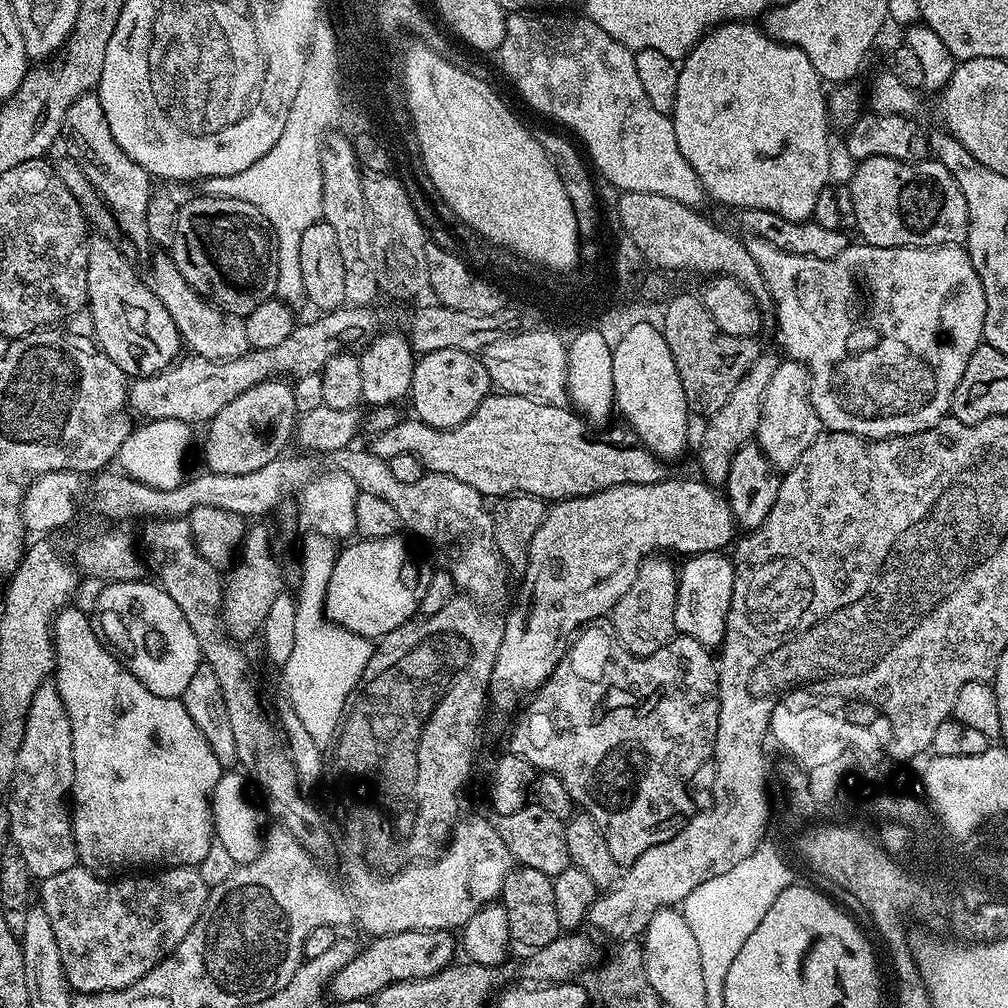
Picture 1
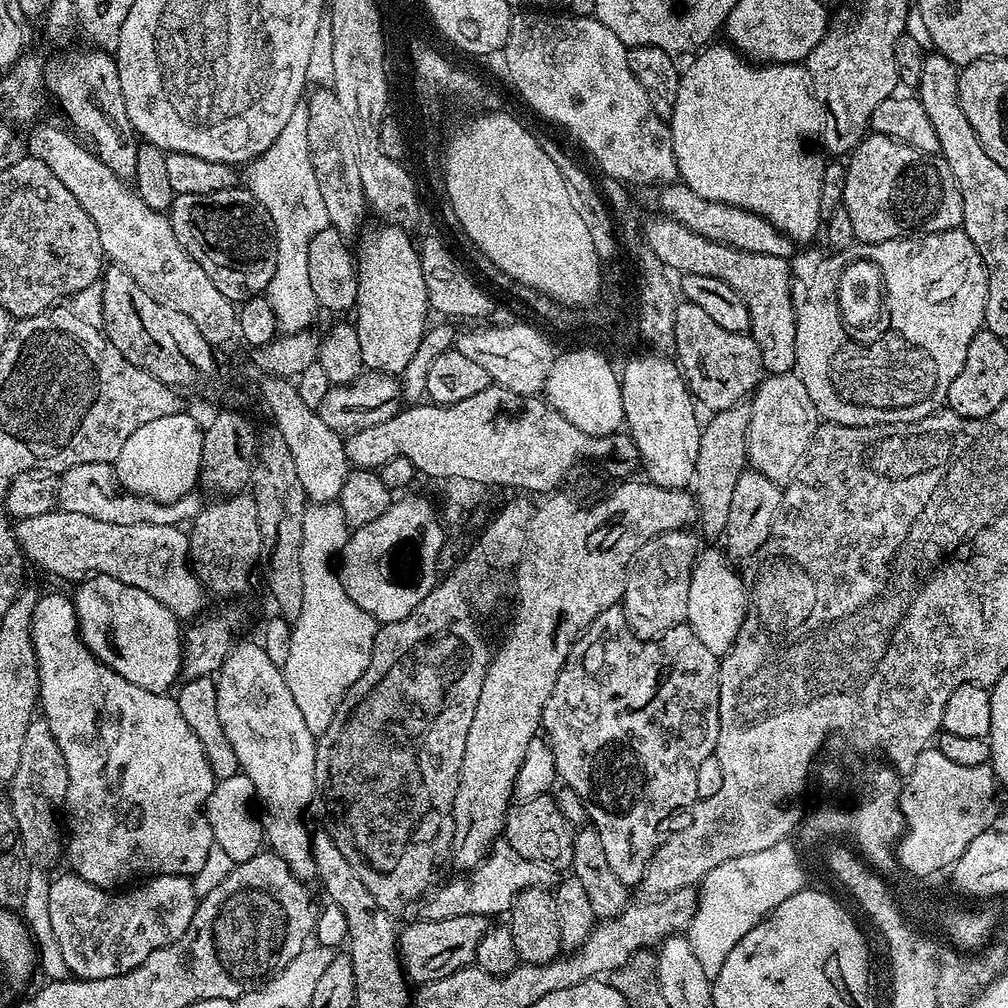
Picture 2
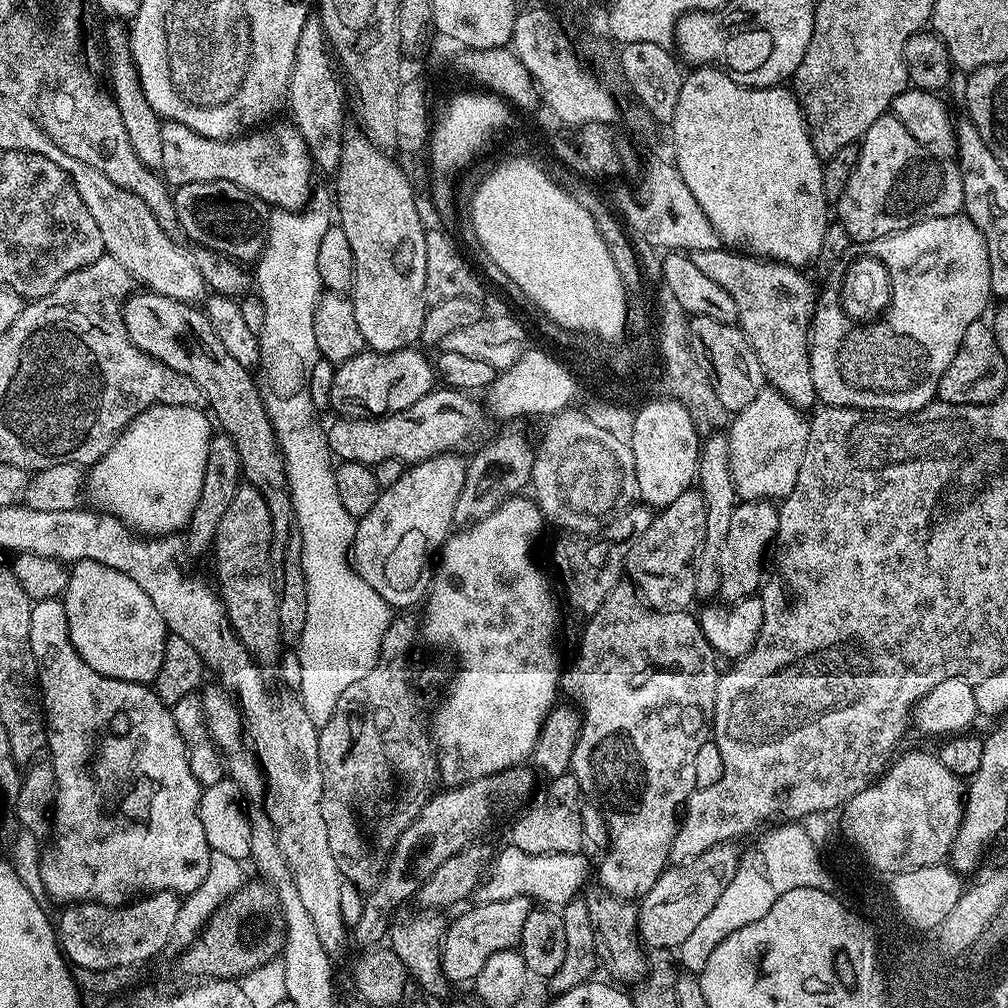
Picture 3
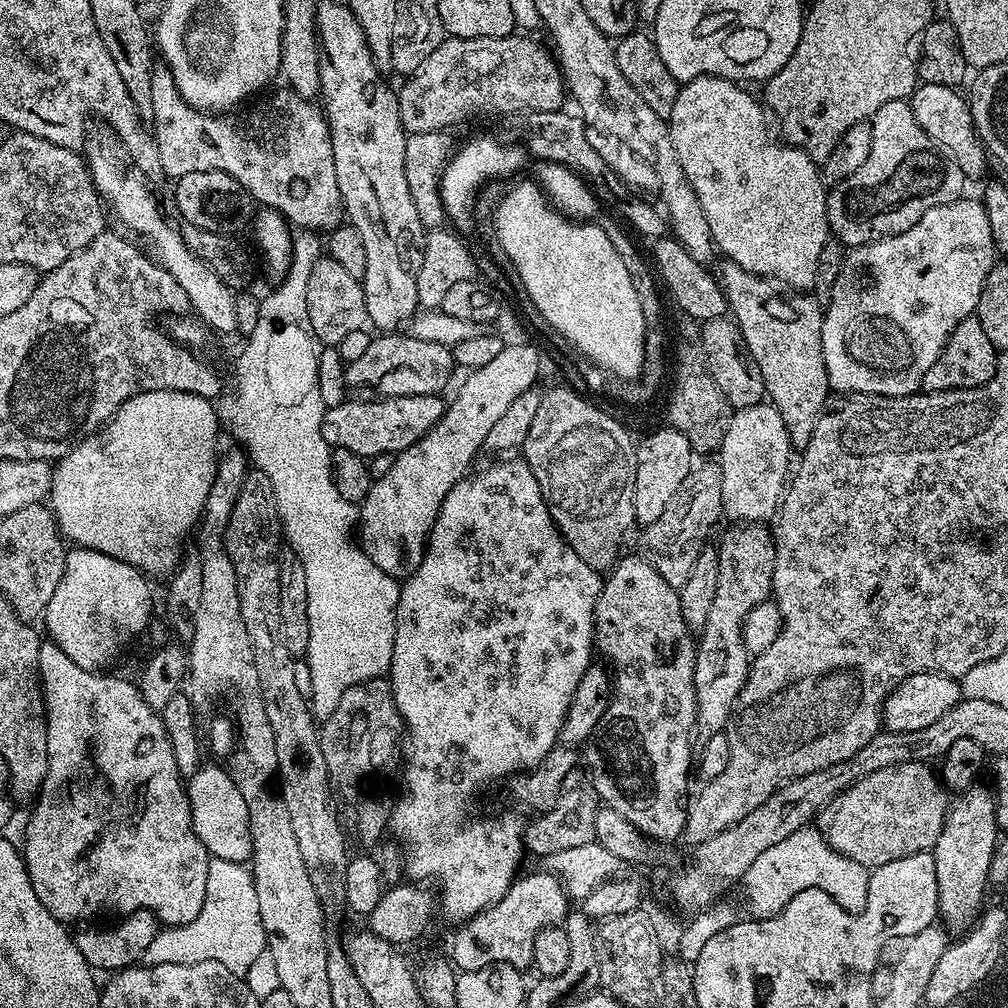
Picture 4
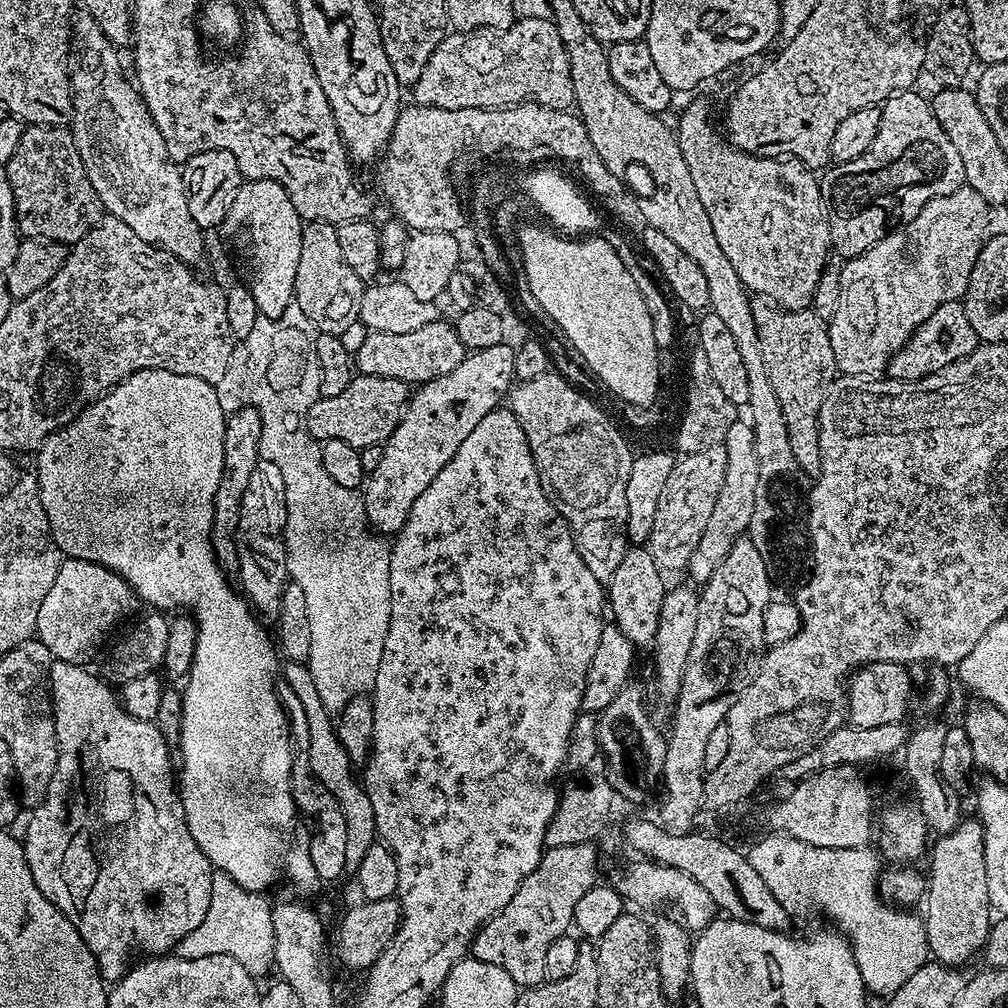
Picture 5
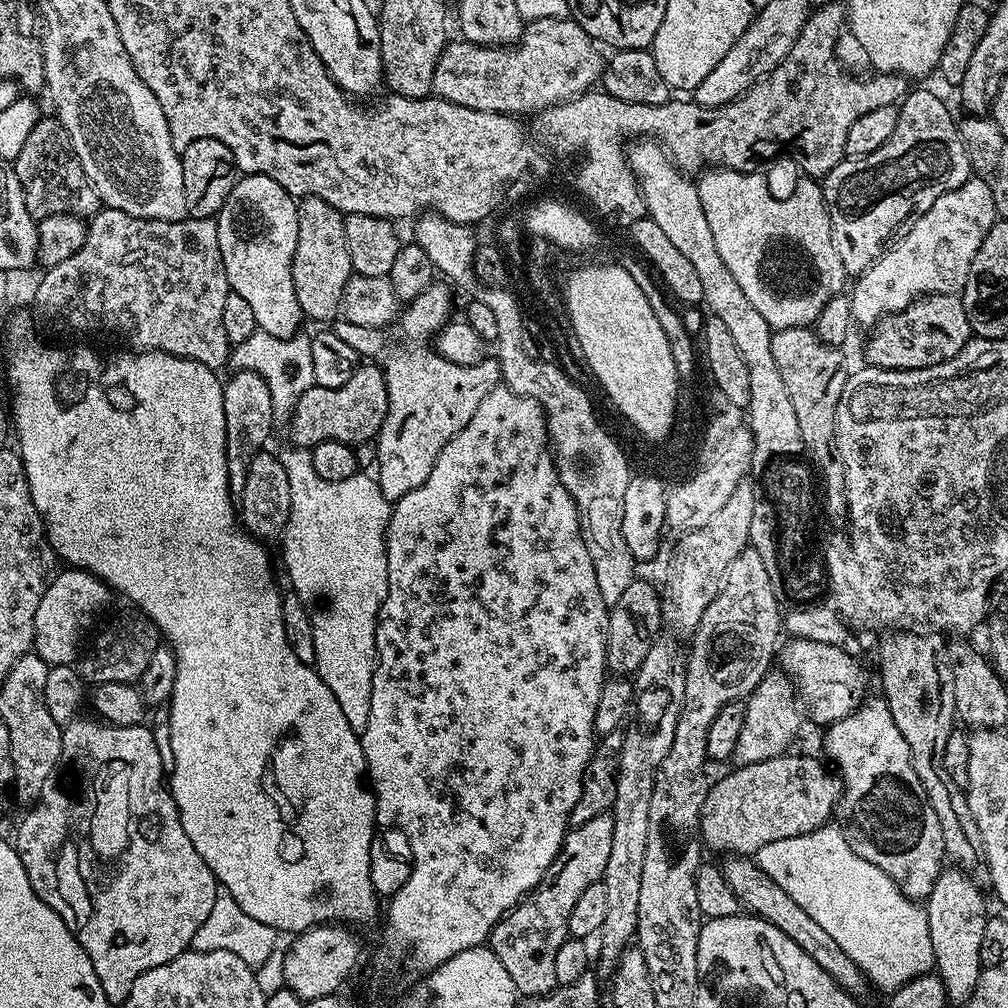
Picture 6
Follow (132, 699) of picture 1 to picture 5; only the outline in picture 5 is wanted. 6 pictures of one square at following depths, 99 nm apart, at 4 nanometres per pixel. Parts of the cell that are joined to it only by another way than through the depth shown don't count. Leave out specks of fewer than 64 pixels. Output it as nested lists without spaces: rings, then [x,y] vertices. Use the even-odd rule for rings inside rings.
[[[61,660],[52,662],[48,683],[52,690],[52,717],[56,727],[58,762],[54,766],[50,786],[46,790],[46,798],[38,807],[31,809],[29,816],[32,817],[28,820],[28,829],[25,830],[24,836],[22,835],[22,843],[30,874],[34,874],[34,886],[38,886],[38,890],[46,894],[48,901],[59,912],[66,914],[66,918],[70,918],[74,930],[82,934],[82,942],[86,942],[90,954],[94,954],[101,978],[105,982],[115,982],[122,979],[137,958],[155,958],[171,953],[176,945],[182,942],[182,938],[186,938],[194,930],[198,930],[198,926],[202,926],[202,918],[206,918],[206,910],[210,910],[210,886],[214,869],[206,854],[202,854],[198,842],[194,842],[190,834],[170,754],[155,723],[130,715],[120,705],[120,697],[114,691],[113,685],[95,671],[87,672],[86,669],[84,664],[71,664]]]

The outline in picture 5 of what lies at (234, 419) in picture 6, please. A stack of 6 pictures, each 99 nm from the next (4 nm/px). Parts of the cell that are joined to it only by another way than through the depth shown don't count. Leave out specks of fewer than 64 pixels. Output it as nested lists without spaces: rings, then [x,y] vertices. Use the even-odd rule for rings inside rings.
[[[247,406],[236,412],[229,412],[224,425],[222,438],[222,478],[218,478],[218,490],[214,494],[214,518],[212,519],[212,548],[221,565],[235,565],[236,527],[242,510],[242,494],[250,483],[250,474],[260,460],[260,443],[262,442],[262,418],[256,408]]]

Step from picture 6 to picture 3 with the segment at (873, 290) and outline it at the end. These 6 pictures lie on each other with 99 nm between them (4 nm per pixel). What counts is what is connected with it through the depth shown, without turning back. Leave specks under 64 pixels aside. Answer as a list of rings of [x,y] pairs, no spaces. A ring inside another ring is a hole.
[[[957,214],[955,216],[928,216],[924,220],[918,221],[916,224],[912,224],[906,230],[901,232],[895,232],[889,236],[883,236],[877,240],[866,240],[863,242],[853,243],[852,247],[846,250],[844,255],[843,266],[854,266],[854,264],[860,266],[872,266],[879,265],[879,267],[885,268],[892,272],[900,272],[898,282],[900,286],[896,286],[896,290],[900,290],[900,306],[904,306],[904,310],[896,310],[900,312],[900,330],[902,332],[910,332],[910,334],[916,334],[918,340],[924,342],[924,346],[928,346],[928,354],[924,356],[920,352],[920,348],[906,340],[906,338],[900,338],[896,334],[890,334],[886,328],[868,328],[868,330],[854,330],[848,326],[846,320],[842,320],[842,314],[838,310],[838,304],[836,304],[836,298],[834,298],[834,288],[830,286],[830,283],[836,284],[836,282],[842,282],[844,277],[843,271],[832,270],[827,273],[826,279],[823,281],[822,287],[819,289],[817,298],[816,298],[816,308],[813,310],[812,326],[808,330],[808,357],[810,358],[810,372],[814,374],[814,390],[816,391],[816,399],[821,405],[831,406],[834,408],[858,408],[861,410],[871,410],[876,414],[907,414],[909,412],[917,412],[922,410],[925,406],[930,403],[933,403],[937,399],[936,395],[936,384],[942,378],[942,374],[946,370],[946,366],[950,366],[950,362],[954,362],[954,354],[958,354],[960,349],[960,343],[962,338],[966,334],[966,330],[975,320],[981,319],[989,311],[988,300],[993,299],[992,294],[992,267],[990,266],[990,254],[986,250],[986,238],[982,238],[982,230],[978,230],[978,226],[974,226],[974,222],[970,217]]]

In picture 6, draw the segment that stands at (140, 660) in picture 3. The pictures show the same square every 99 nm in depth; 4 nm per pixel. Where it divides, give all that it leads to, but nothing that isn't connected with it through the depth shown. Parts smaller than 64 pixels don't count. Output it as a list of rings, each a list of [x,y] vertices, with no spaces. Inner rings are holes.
[[[68,566],[63,570],[57,571],[49,580],[46,594],[42,594],[42,602],[38,602],[38,614],[34,614],[32,647],[50,666],[72,664],[77,659],[76,647],[80,643],[83,645],[93,631],[92,623],[96,615],[107,606],[110,595],[108,585],[83,568]]]

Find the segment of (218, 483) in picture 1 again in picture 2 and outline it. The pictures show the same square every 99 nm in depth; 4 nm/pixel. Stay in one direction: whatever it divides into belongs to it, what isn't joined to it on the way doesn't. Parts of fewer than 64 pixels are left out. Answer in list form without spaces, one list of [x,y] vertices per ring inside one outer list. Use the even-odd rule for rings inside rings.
[[[86,462],[82,466],[70,466],[70,470],[59,473],[56,502],[59,511],[70,514],[86,514],[86,518],[98,518],[98,522],[114,522],[114,526],[138,526],[150,523],[154,526],[187,525],[196,519],[202,501],[201,493],[193,490],[174,502],[163,504],[149,500],[147,496],[136,496],[120,486],[112,464]]]

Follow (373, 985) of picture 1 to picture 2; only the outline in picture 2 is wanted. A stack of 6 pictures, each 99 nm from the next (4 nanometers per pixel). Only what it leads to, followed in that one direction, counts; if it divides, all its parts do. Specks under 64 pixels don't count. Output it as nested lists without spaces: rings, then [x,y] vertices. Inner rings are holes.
[[[459,916],[445,920],[420,918],[417,924],[408,924],[405,928],[403,925],[398,932],[398,955],[407,979],[413,985],[423,985],[469,967],[475,961],[478,946],[489,927],[490,920],[486,916]]]

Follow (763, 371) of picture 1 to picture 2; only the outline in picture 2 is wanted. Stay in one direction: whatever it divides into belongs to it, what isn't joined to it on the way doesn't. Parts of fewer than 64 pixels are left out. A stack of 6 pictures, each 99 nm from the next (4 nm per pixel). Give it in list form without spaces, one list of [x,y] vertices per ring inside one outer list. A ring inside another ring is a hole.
[[[739,404],[724,411],[715,412],[710,418],[701,427],[692,493],[696,502],[698,525],[700,524],[703,532],[701,535],[714,542],[714,539],[717,541],[724,535],[735,483],[738,482],[738,478],[748,464],[745,442],[749,428],[749,407]]]

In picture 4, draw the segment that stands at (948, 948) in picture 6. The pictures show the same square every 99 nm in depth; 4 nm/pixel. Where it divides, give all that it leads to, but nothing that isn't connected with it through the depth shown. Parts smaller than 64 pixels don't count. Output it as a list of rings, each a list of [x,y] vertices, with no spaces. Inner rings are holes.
[[[980,787],[967,788],[951,801],[942,834],[931,849],[937,868],[939,919],[952,934],[963,934],[976,923],[985,907],[984,891],[990,888],[988,874],[998,843],[996,801],[987,787]]]

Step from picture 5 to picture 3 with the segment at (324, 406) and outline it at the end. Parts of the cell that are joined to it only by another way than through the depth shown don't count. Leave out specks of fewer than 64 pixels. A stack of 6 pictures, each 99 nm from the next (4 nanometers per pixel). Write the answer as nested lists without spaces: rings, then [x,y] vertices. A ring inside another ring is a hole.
[[[440,386],[401,412],[364,420],[336,420],[326,428],[328,448],[337,461],[349,460],[369,466],[383,462],[385,458],[398,458],[405,466],[411,466],[444,452],[459,453],[468,440],[479,434],[480,423],[486,417],[481,401],[479,404],[468,396],[471,395],[467,391]]]

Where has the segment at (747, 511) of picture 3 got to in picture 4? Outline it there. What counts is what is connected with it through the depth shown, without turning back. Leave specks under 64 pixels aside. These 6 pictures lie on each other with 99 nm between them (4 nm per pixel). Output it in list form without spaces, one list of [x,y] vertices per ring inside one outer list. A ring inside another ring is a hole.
[[[740,522],[718,544],[718,590],[710,602],[710,618],[699,633],[694,664],[694,694],[696,695],[695,735],[701,741],[727,725],[736,699],[750,667],[750,653],[743,640],[743,626],[747,615],[772,596],[772,579],[776,565],[774,532],[764,522]]]

